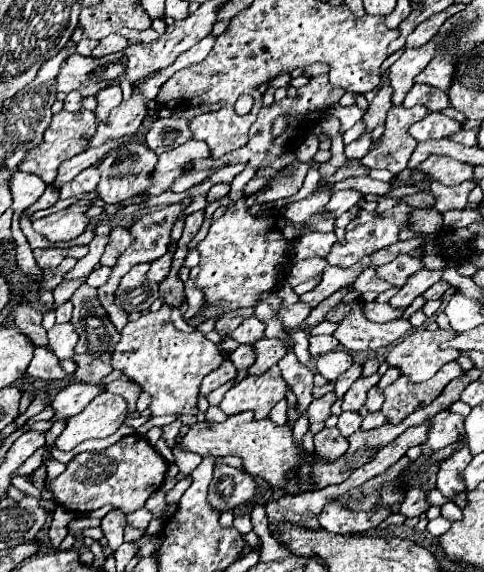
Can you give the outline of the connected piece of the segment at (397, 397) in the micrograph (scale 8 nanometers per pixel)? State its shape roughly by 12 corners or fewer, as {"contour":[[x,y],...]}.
{"contour":[[447,363],[431,379],[401,375],[383,391],[381,413],[397,425],[427,407],[463,369]]}

